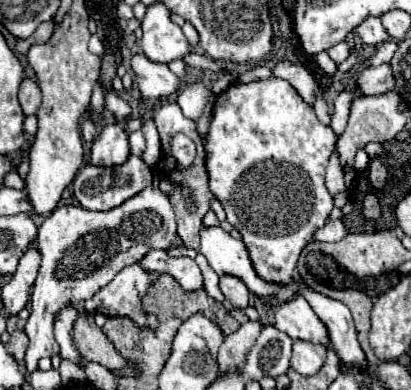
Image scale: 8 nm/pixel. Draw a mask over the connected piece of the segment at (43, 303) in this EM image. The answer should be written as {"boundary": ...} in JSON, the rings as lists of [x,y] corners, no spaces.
{"boundary":[[[148,186],[118,208],[106,212],[90,212],[80,206],[60,206],[46,216],[36,236],[42,264],[32,290],[32,314],[24,328],[30,340],[24,356],[26,372],[34,372],[40,358],[50,358],[60,352],[53,333],[54,312],[58,308],[66,304],[78,306],[94,296],[98,288],[108,284],[124,266],[138,262],[152,248],[170,248],[174,240],[174,208],[158,186]]]}

